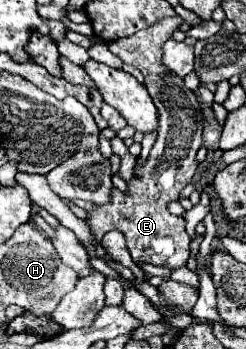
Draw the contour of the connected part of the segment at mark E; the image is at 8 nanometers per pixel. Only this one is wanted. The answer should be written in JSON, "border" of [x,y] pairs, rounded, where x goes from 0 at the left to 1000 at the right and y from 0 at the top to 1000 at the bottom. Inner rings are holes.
{"border":[[[695,46],[630,63],[622,74],[557,92],[549,103],[467,115],[443,126],[443,143],[484,160],[508,183],[549,189],[589,218],[589,252],[606,275],[622,281],[638,321],[646,321],[646,367],[638,367],[638,401],[598,447],[598,458],[541,487],[541,510],[516,521],[516,556],[492,556],[476,539],[459,539],[459,567],[402,590],[362,579],[321,579],[362,607],[362,648],[394,688],[411,688],[443,659],[484,659],[508,670],[516,711],[533,722],[533,739],[557,756],[630,756],[671,762],[687,774],[736,768],[768,745],[768,699],[776,682],[752,665],[752,630],[728,619],[703,619],[679,602],[679,585],[695,573],[728,573],[736,544],[776,521],[793,487],[801,487],[801,430],[817,424],[817,378],[825,378],[825,327],[817,298],[768,252],[752,252],[744,223],[711,218],[703,206],[679,206],[679,195],[654,183],[663,172],[663,126],[671,115],[695,115],[703,92],[744,69],[736,46]]]}

